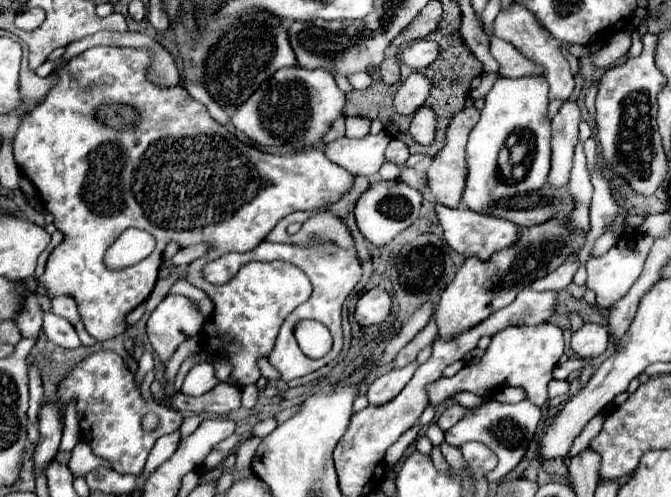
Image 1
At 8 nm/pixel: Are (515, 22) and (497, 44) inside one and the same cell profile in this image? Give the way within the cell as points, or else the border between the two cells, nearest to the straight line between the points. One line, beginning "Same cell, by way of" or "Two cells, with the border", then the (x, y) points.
Two cells, with the border (492, 35), (512, 43), (528, 59), (544, 66), (546, 72), (543, 74)

